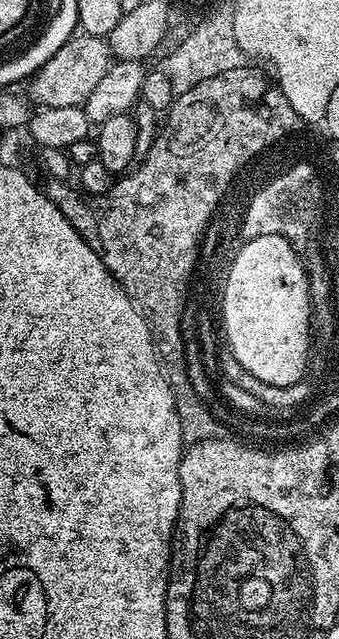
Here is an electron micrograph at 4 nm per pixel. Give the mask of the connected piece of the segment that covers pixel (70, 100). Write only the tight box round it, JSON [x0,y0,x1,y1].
[28,33,111,107]

